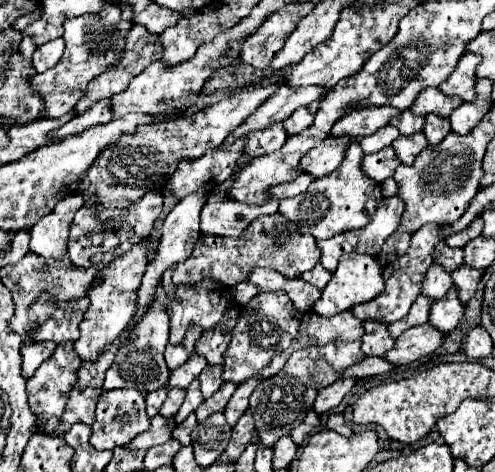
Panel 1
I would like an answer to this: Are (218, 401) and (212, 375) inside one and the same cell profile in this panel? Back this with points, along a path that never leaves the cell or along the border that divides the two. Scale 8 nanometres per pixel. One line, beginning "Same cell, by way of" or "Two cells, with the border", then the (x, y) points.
Two cells, with the border (204, 399), (213, 396), (213, 394), (215, 394), (215, 392), (217, 392), (217, 390), (219, 390), (219, 388), (221, 388), (221, 386), (226, 381)

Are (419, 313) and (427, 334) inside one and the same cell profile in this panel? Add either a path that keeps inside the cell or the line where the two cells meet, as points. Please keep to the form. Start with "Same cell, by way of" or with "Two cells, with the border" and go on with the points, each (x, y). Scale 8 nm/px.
Two cells, with the border (396, 337), (401, 336), (403, 332), (406, 332), (407, 330), (414, 328), (415, 326), (422, 326), (423, 324), (426, 324), (429, 321)

